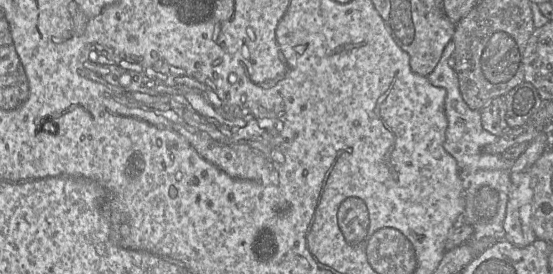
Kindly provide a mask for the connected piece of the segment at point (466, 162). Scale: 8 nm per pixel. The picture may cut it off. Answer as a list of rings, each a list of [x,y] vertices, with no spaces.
[[[451,40],[446,45],[435,69],[426,76],[432,85],[446,90],[444,109],[448,126],[443,146],[457,161],[462,172],[465,203],[463,220],[473,227],[470,240],[480,240],[484,237],[500,238],[505,235],[503,222],[510,189],[510,171],[515,161],[504,158],[503,154],[484,152],[485,146],[496,142],[498,136],[483,128],[480,112],[471,109],[463,100],[457,74],[448,63],[453,51],[454,42]]]

